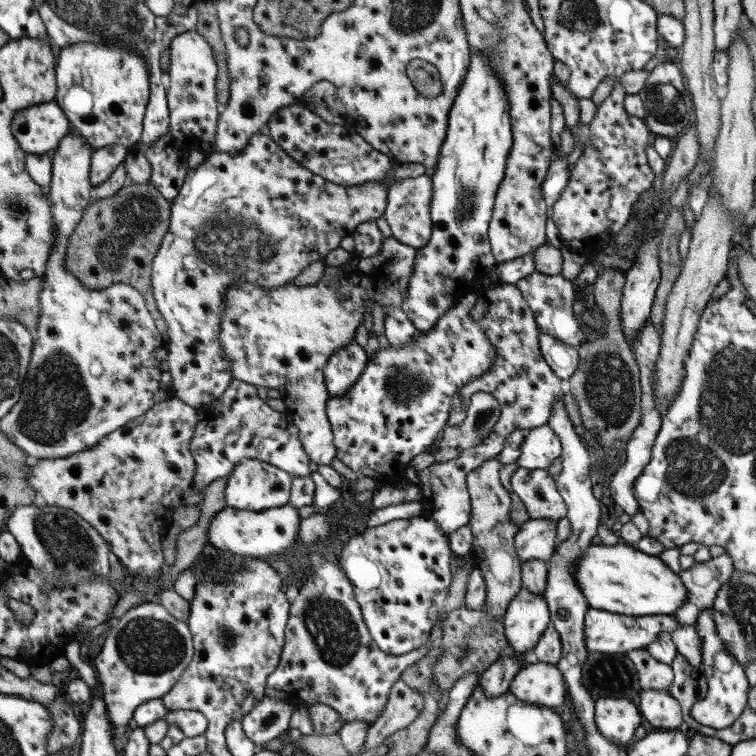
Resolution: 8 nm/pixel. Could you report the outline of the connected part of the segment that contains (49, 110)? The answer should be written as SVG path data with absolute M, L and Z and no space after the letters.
M55 101L19 110L11 129L25 153L44 155L54 150L71 129L71 122Z

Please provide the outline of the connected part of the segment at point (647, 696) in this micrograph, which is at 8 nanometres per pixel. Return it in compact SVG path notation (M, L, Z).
M643 690L638 706L644 720L663 729L684 727L683 712L679 702L668 690Z

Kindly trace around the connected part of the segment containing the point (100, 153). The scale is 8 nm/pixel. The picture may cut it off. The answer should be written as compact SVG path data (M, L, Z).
M121 144L93 149L90 171L92 186L100 186L102 182L108 180L110 175L124 162L127 153L130 151Z

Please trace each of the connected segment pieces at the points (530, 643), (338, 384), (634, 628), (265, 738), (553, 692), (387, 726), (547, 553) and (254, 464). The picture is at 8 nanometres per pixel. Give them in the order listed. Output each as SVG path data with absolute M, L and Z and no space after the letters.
M523 586L503 616L508 648L513 648L517 654L531 655L537 640L550 623L545 596L534 594Z
M355 340L328 359L323 370L329 396L344 396L364 372L368 356Z
M588 609L584 621L584 642L589 652L626 653L648 648L663 632L674 632L681 622L672 615L631 617L625 614Z
M262 697L242 718L242 728L246 738L249 738L258 749L262 748L267 742L273 738L285 734L289 728L291 715L299 708L285 700L278 698Z
M538 660L522 666L509 688L519 701L548 708L562 706L566 690L563 674L557 665Z
M402 680L396 681L392 685L388 702L367 730L363 752L382 744L391 734L406 728L422 712L424 705L422 693L410 688Z
M528 519L519 525L515 536L515 549L521 563L528 560L547 562L555 552L557 526L554 521Z
M255 458L243 459L228 477L224 491L225 506L236 510L253 510L254 512L268 510L275 506L284 506L289 502L292 479L292 475L268 462L262 462Z

